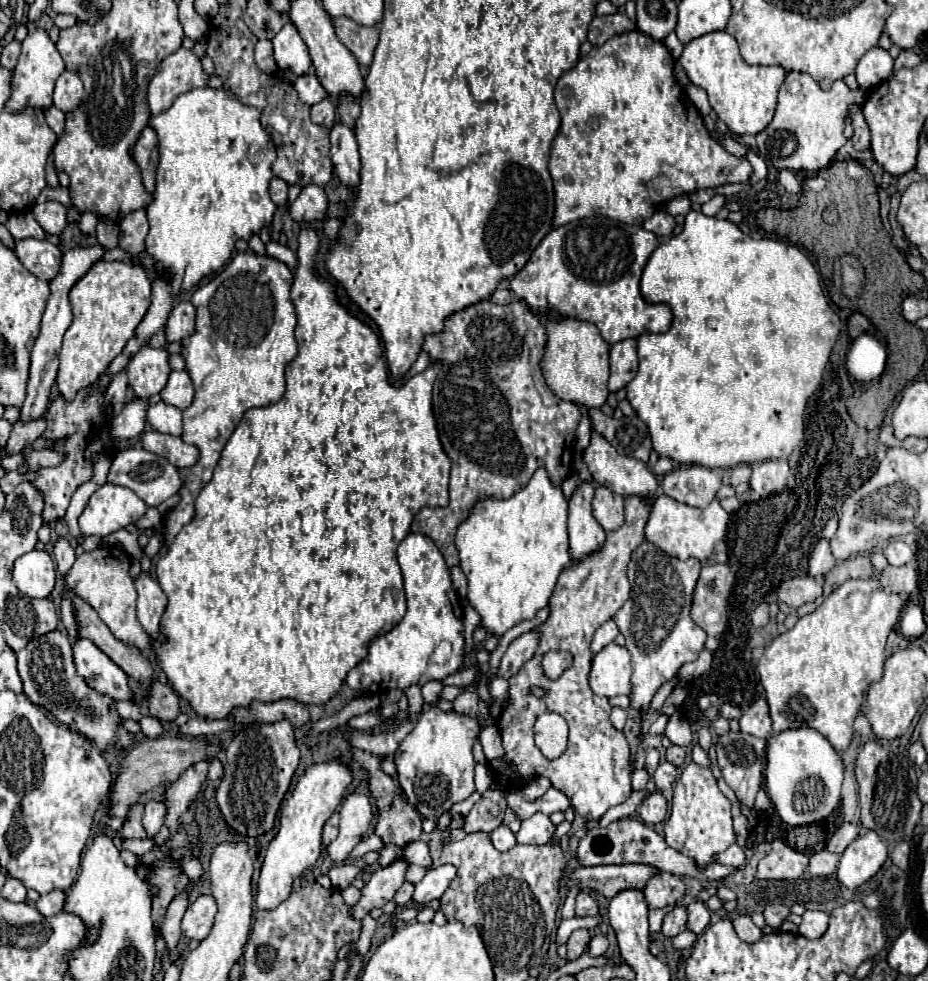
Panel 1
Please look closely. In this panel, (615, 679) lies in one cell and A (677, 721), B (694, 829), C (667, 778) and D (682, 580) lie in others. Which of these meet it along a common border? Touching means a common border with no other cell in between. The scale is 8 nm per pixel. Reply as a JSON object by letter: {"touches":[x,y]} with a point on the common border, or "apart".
{"A":"apart","B":"apart","C":"apart","D":{"touches":[630,668]}}

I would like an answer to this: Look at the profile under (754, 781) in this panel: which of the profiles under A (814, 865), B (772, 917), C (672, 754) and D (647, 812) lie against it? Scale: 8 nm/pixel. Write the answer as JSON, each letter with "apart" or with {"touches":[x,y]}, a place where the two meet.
{"A":"apart","B":"apart","C":"apart","D":"apart"}

